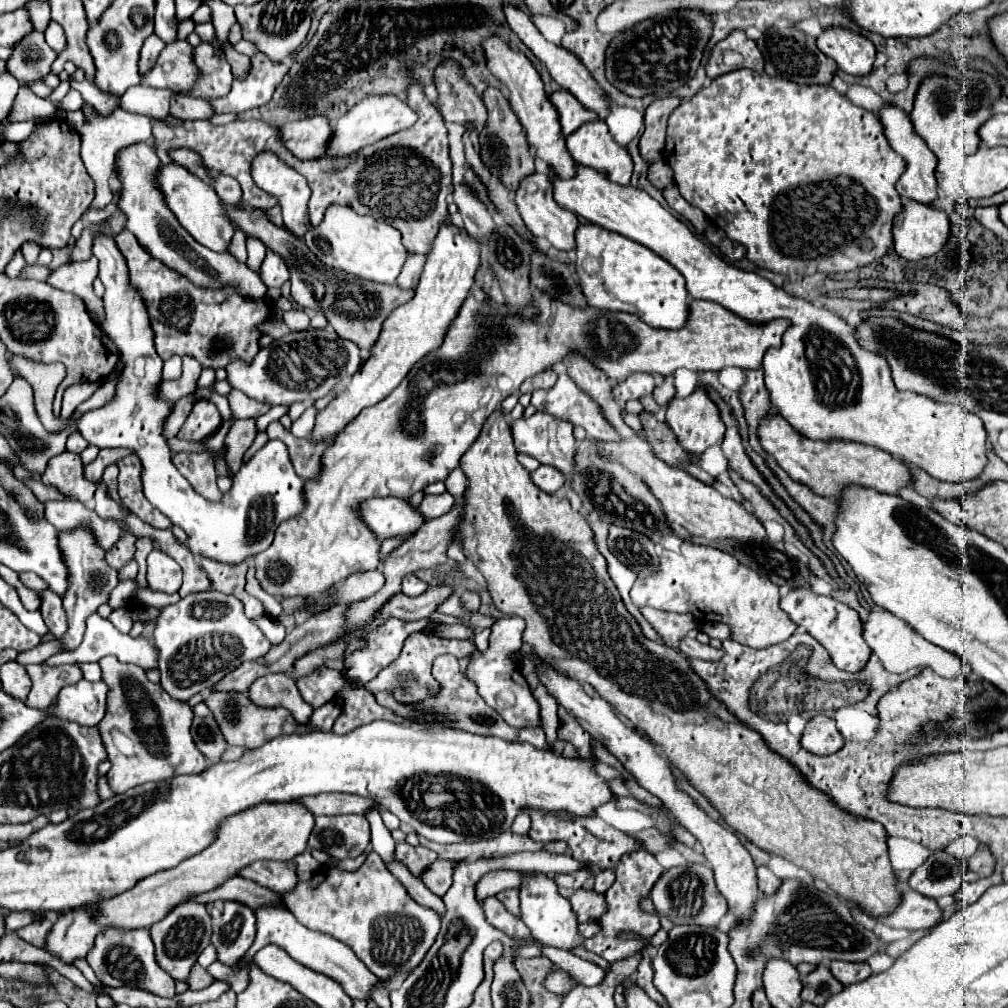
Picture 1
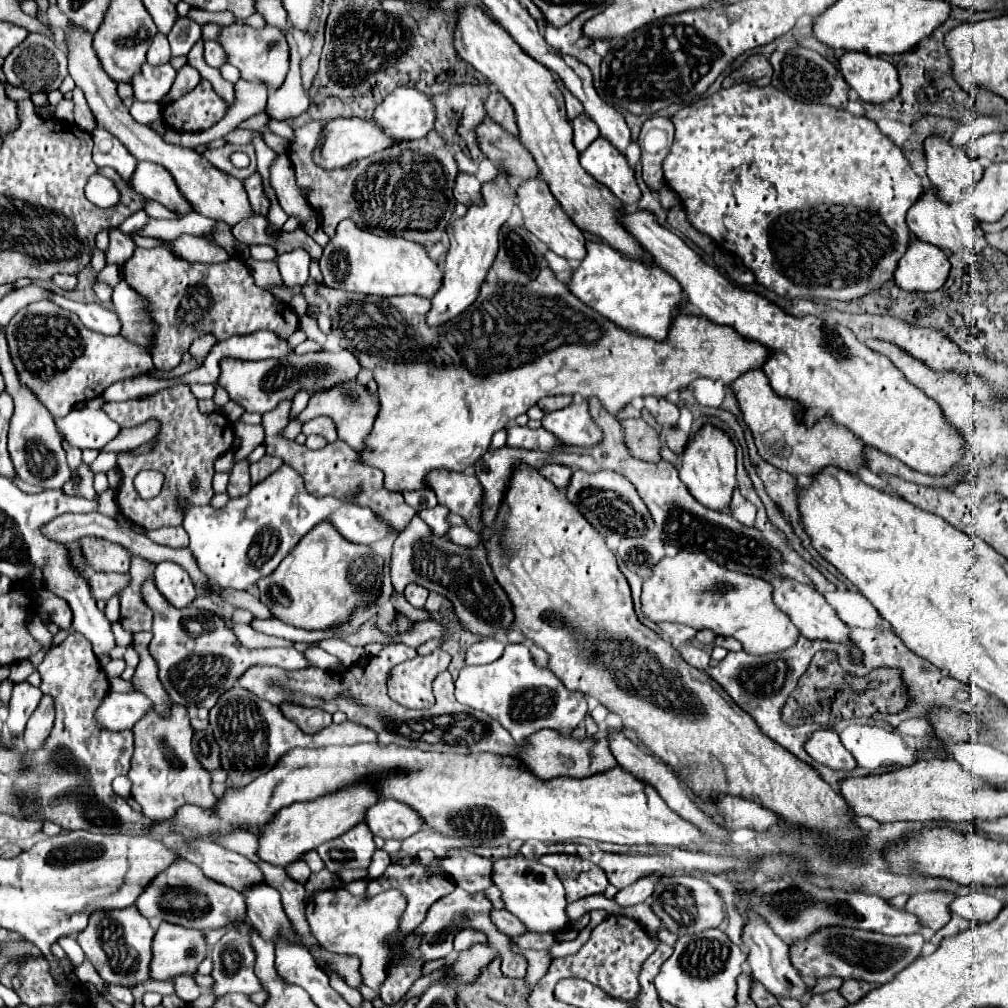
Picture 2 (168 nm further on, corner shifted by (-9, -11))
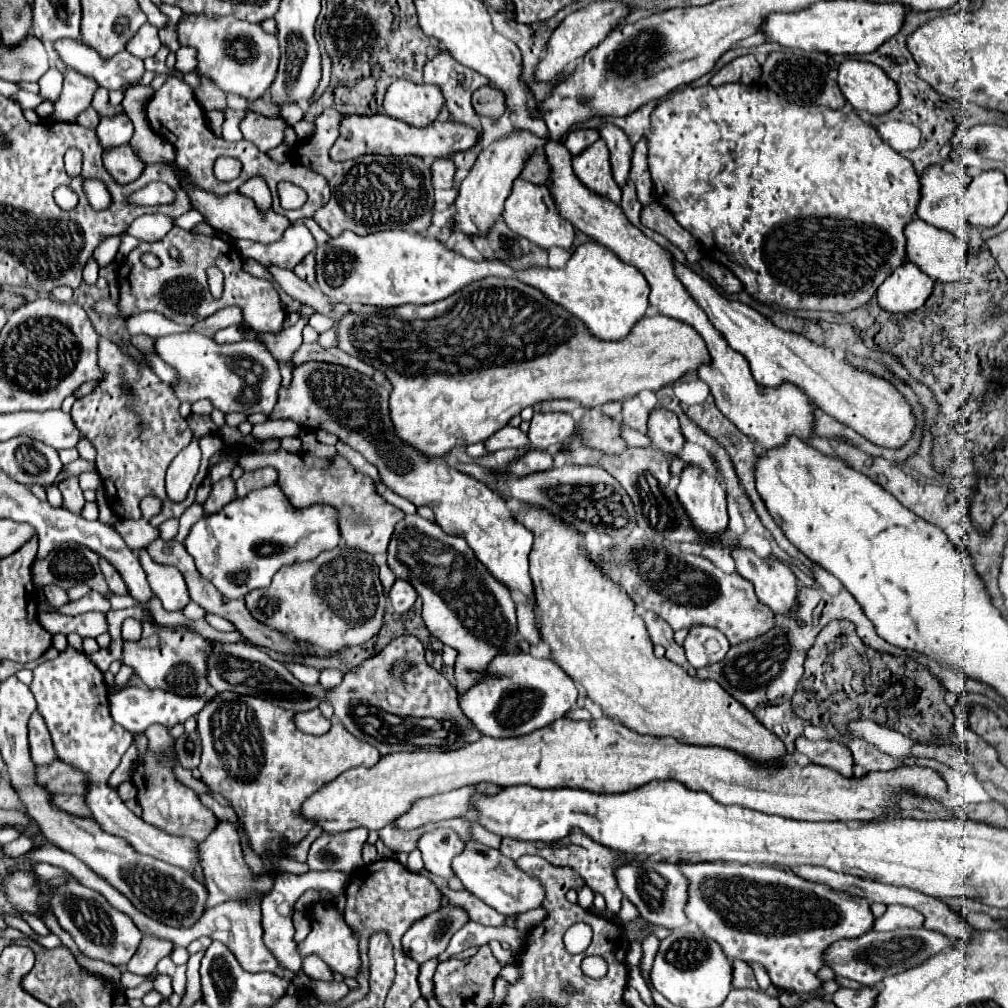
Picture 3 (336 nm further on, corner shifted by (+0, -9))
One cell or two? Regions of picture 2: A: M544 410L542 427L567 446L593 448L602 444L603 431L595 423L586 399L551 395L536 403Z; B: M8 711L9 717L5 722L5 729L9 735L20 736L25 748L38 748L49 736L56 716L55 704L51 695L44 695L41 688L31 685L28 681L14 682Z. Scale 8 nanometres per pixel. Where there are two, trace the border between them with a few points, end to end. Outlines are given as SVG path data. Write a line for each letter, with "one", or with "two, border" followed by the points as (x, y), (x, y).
A: two, border (575, 397), (567, 406), (550, 410), (545, 414)
B: two, border (43, 694), (27, 719), (21, 736)

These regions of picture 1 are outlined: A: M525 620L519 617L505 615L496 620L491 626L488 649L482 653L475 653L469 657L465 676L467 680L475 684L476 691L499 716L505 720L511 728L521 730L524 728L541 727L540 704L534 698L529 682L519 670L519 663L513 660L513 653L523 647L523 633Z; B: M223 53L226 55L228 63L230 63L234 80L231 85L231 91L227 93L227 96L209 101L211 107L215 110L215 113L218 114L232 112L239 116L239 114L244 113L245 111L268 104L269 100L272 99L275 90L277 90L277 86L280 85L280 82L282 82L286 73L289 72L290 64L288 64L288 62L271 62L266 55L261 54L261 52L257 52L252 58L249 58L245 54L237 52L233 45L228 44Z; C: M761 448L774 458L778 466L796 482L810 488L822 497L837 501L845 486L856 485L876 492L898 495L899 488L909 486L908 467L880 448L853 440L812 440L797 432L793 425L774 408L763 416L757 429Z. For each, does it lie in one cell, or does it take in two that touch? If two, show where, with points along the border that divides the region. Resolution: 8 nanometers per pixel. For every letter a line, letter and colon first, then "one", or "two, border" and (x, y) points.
A: one
B: two, border (251, 58), (247, 74), (241, 79), (234, 79)
C: one

